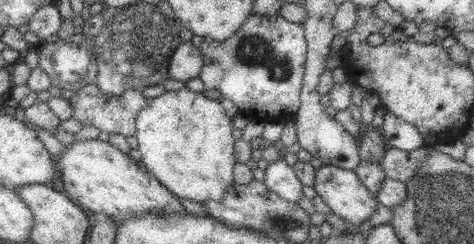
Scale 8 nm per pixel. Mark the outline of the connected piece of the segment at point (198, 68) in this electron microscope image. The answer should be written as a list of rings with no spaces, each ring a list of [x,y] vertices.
[[[181,43],[171,57],[168,78],[188,81],[198,77],[204,68],[202,52],[192,43]]]

